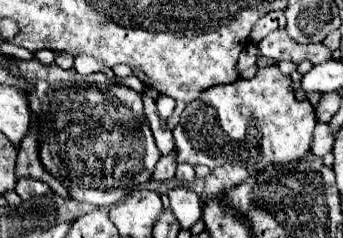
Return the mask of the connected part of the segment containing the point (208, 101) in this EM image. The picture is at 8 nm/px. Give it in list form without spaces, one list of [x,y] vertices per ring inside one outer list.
[[[277,66],[259,68],[251,80],[237,80],[233,84],[221,84],[215,88],[207,88],[199,100],[193,100],[183,110],[183,116],[173,130],[177,162],[189,162],[191,166],[205,164],[209,168],[223,164],[239,164],[249,172],[257,172],[267,164],[285,164],[297,162],[311,154],[311,138],[313,128],[317,124],[315,108],[309,100],[297,100],[291,76],[285,76]]]

